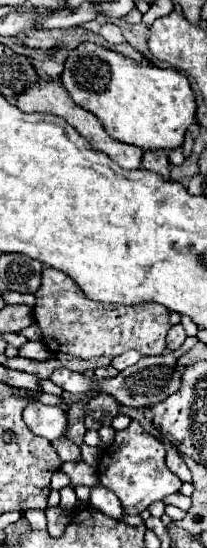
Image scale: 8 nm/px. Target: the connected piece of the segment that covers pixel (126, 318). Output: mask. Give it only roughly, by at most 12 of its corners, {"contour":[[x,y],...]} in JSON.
{"contour":[[46,267],[34,319],[52,353],[160,355],[170,311],[86,299]]}

